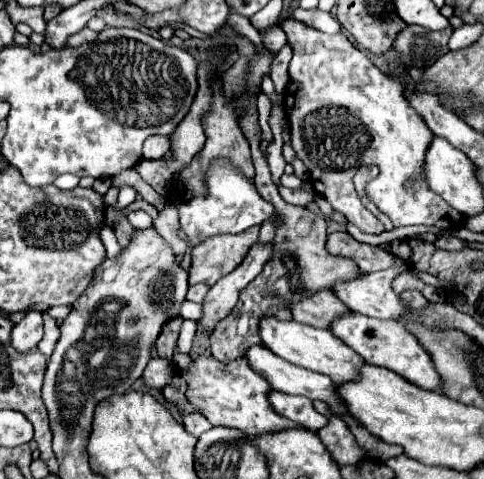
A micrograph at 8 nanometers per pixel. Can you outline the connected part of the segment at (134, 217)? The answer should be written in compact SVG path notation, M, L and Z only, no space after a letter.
M131 211L131 213L129 213L129 223L131 223L135 229L139 229L139 227L147 229L147 227L151 225L151 217L149 217L145 211Z

